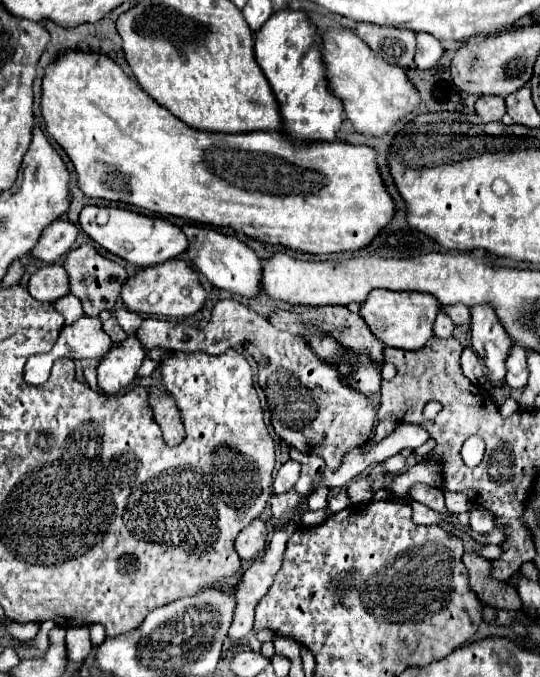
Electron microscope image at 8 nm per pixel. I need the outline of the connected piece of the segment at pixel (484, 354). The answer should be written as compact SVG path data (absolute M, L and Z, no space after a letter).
M474 306L472 308L472 350L484 360L490 370L490 388L504 388L504 362L512 348L512 340L498 322L492 306Z

